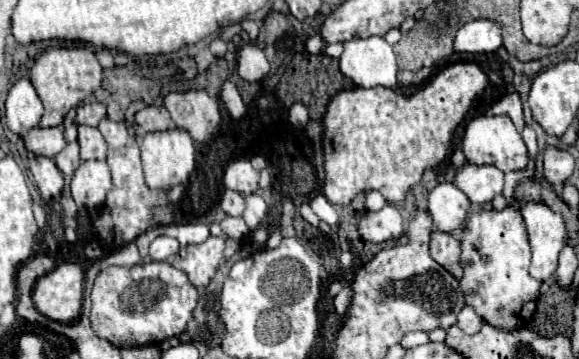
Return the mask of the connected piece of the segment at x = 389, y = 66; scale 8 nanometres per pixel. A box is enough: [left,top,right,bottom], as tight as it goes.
[340,37,398,89]

